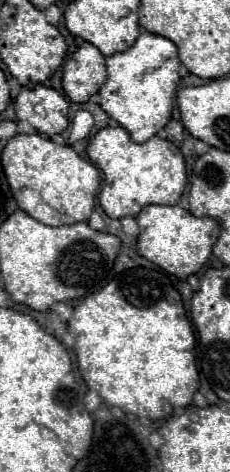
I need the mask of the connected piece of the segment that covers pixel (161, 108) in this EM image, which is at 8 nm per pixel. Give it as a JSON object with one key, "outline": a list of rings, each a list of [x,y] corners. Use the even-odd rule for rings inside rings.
{"outline":[[[142,32],[134,46],[106,58],[108,80],[100,88],[100,106],[126,128],[134,142],[146,142],[160,134],[174,108],[174,96],[180,82],[180,60],[176,44],[164,36]]]}

